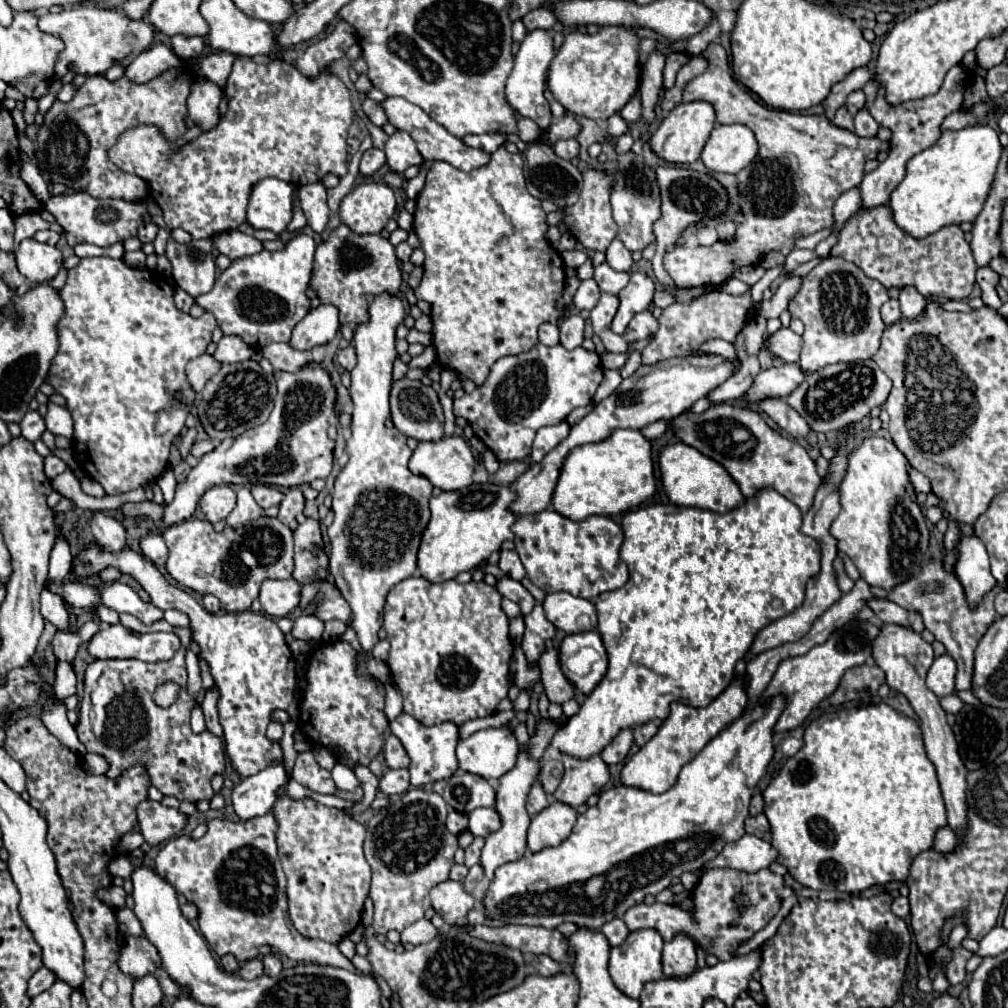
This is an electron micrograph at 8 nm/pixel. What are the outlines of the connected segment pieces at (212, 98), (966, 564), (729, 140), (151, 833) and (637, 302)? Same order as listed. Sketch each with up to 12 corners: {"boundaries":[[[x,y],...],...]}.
{"boundaries":[[[195,80],[187,98],[189,118],[203,130],[219,122],[221,88]],[[961,536],[955,572],[975,610],[997,586],[977,536]],[[745,124],[713,128],[703,164],[737,174],[757,156]],[[147,798],[137,806],[139,832],[157,846],[187,822],[175,808]],[[631,272],[611,322],[615,334],[627,330],[635,312],[651,308],[655,282]]]}

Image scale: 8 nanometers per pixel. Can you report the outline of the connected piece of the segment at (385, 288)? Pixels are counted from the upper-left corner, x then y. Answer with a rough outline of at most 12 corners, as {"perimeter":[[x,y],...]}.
{"perimeter":[[341,224],[315,250],[311,286],[365,322],[369,302],[397,294],[395,248]]}

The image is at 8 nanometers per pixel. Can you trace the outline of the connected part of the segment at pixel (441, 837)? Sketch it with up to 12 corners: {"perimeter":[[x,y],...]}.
{"perimeter":[[409,788],[373,814],[375,934],[425,916],[457,836],[445,804]]}

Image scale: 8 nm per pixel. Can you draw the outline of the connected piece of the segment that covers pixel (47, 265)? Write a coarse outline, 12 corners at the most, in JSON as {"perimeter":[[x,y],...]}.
{"perimeter":[[23,240],[15,250],[31,286],[49,282],[63,264],[55,246]]}

